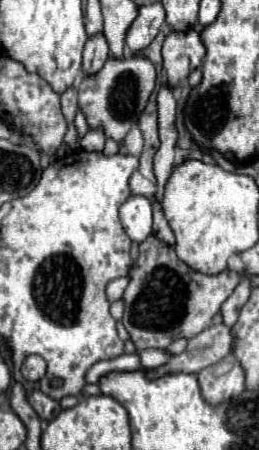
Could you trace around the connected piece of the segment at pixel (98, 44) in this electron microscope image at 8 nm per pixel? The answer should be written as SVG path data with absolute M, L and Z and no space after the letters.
M103 34L89 38L83 50L83 74L95 76L107 62L107 58L109 58L109 46Z

